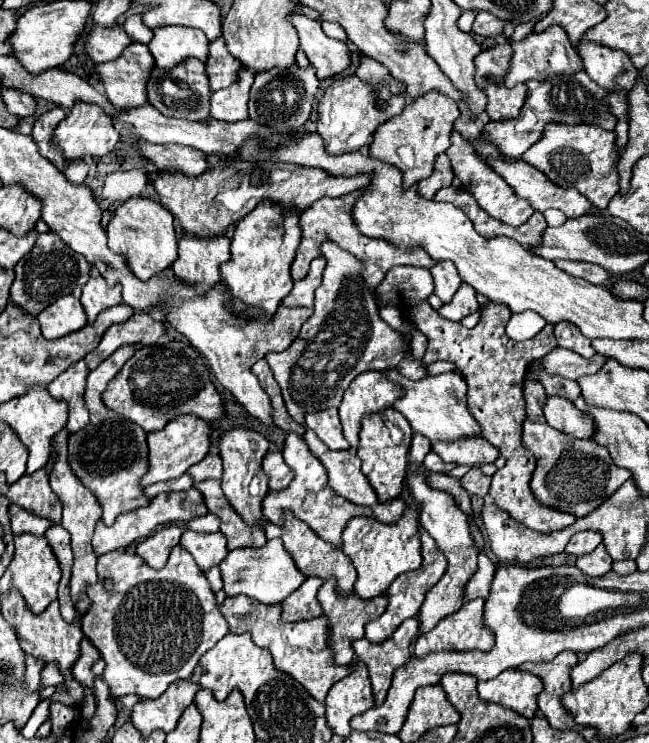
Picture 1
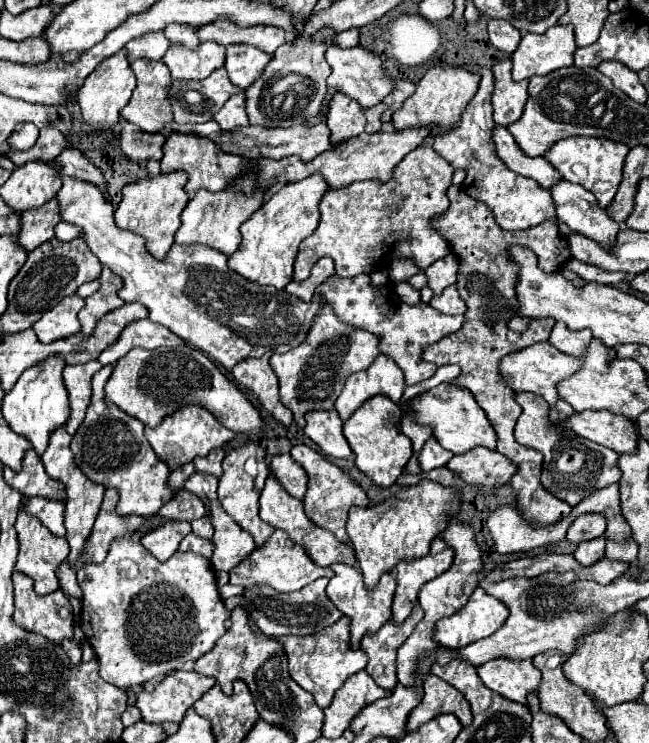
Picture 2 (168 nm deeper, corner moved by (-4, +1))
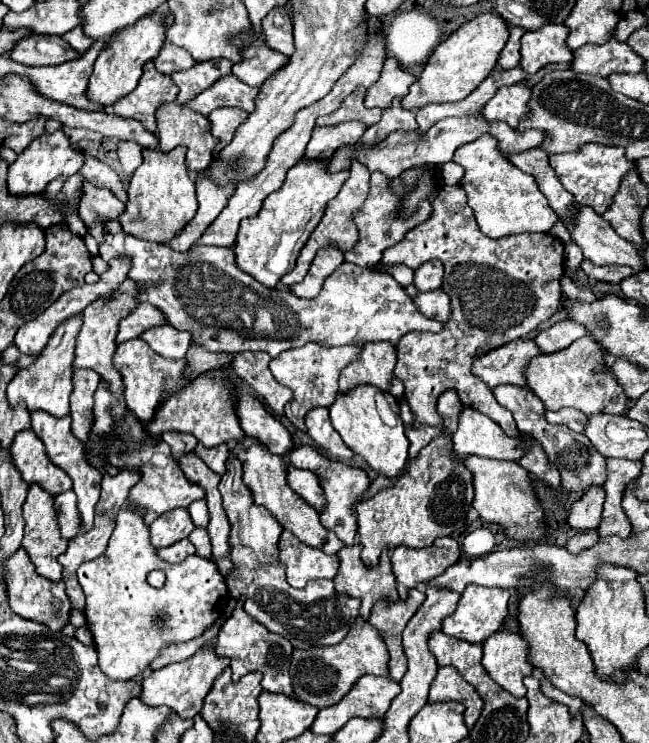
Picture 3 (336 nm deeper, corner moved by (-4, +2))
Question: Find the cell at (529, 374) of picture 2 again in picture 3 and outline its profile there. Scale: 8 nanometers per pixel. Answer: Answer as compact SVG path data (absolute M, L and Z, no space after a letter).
M511 340L501 348L493 348L485 354L475 356L471 372L489 388L495 388L497 384L525 386L523 368L531 358L539 354L541 352L533 340Z

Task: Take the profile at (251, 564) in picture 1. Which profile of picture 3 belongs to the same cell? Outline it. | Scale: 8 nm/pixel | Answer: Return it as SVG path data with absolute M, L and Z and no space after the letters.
M283 530L279 540L279 558L287 566L287 582L293 588L305 588L309 580L335 578L339 568L337 554L325 554L305 546L289 530Z

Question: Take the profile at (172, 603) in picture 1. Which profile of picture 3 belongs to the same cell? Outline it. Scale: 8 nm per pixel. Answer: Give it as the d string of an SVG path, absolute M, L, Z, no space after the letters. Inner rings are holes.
M123 508L117 514L117 526L109 540L107 550L85 564L79 566L77 578L87 596L85 616L87 626L93 634L95 648L99 654L99 666L111 680L133 680L145 670L149 670L151 660L167 646L175 642L189 642L201 636L213 622L219 618L225 602L229 600L225 578L219 574L213 560L201 558L197 554L185 558L181 564L167 564L157 558L155 548L149 540L149 526L145 524L141 512ZM151 570L163 570L167 574L167 582L163 588L153 588L147 584L147 574Z

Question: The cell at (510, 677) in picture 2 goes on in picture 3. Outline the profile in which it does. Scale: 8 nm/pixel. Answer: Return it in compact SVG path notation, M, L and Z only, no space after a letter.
M495 632L483 642L483 666L491 678L517 698L525 696L523 678L533 672L527 642L519 632Z

